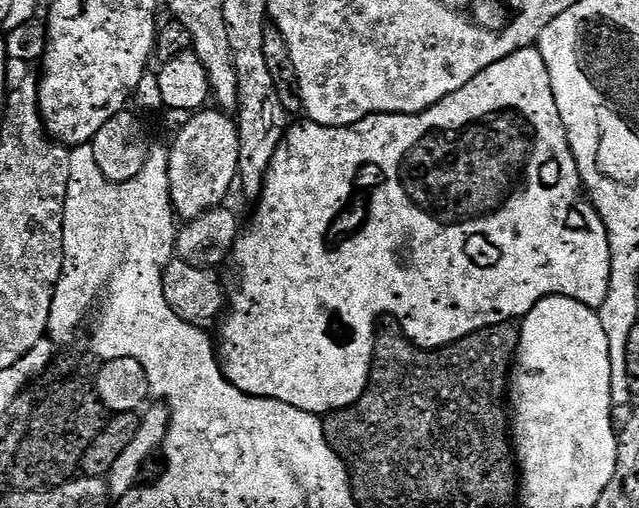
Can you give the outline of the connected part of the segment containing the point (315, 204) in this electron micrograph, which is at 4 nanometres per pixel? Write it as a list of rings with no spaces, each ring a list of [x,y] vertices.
[[[538,47],[522,48],[513,54],[509,54],[509,58],[501,58],[501,62],[493,62],[493,66],[481,70],[481,74],[477,74],[477,78],[473,78],[473,82],[465,82],[465,86],[461,86],[461,90],[441,98],[441,102],[425,109],[424,112],[414,112],[413,114],[386,112],[380,116],[366,116],[361,122],[350,124],[344,128],[330,128],[310,122],[302,123],[292,123],[283,135],[281,146],[277,146],[277,154],[273,154],[273,162],[269,162],[269,170],[263,183],[263,192],[254,205],[254,208],[256,207],[255,217],[252,218],[251,225],[248,228],[246,225],[245,230],[240,231],[236,238],[229,257],[229,267],[226,269],[228,272],[227,276],[225,275],[225,315],[222,317],[221,327],[218,329],[220,332],[219,340],[217,336],[217,355],[225,378],[233,386],[237,386],[237,390],[257,398],[269,398],[277,402],[285,402],[289,406],[297,406],[297,410],[305,410],[315,416],[322,417],[326,413],[336,412],[349,403],[353,397],[358,396],[361,378],[367,370],[369,317],[375,316],[377,310],[397,310],[399,316],[405,318],[406,324],[417,335],[422,335],[427,341],[441,342],[444,337],[462,334],[463,332],[468,334],[472,333],[478,326],[489,326],[492,322],[498,322],[502,316],[514,316],[515,318],[527,316],[529,310],[533,310],[533,306],[537,306],[537,302],[541,302],[546,296],[568,296],[596,310],[605,302],[605,298],[609,294],[609,274],[611,273],[609,238],[598,210],[591,205],[590,199],[585,195],[583,179],[579,176],[577,162],[573,158],[573,150],[569,146],[567,131],[561,122],[561,114],[557,110],[557,98],[553,98],[553,86],[549,78],[549,70],[545,66],[545,58],[541,58]]]

